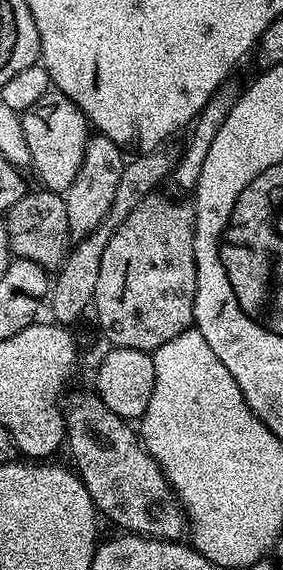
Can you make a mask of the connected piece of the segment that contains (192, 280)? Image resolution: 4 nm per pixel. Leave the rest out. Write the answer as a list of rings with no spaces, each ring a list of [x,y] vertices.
[[[161,192],[148,194],[126,216],[126,220],[110,238],[106,252],[102,252],[102,268],[98,268],[98,282],[94,284],[92,306],[96,322],[104,338],[112,346],[138,348],[155,352],[162,344],[174,340],[194,322],[196,299],[196,220],[191,205],[175,202]]]

